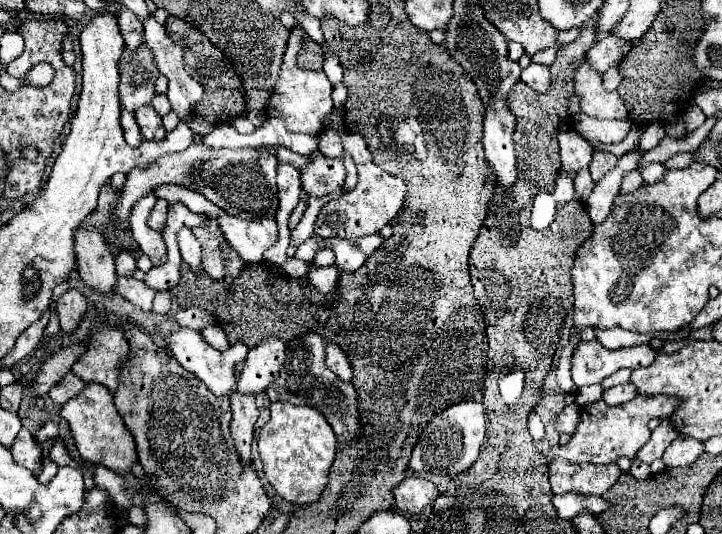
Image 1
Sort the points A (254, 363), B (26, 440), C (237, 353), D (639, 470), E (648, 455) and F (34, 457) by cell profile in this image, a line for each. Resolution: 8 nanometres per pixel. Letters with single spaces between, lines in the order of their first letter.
A
B F
C
D
E

